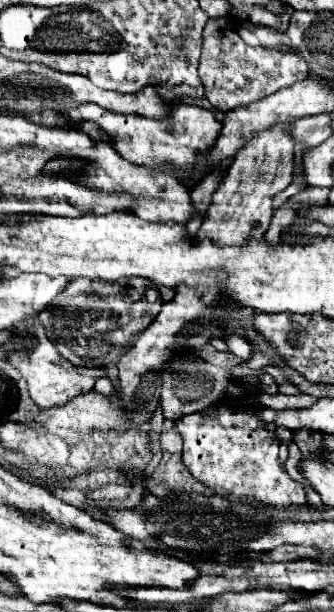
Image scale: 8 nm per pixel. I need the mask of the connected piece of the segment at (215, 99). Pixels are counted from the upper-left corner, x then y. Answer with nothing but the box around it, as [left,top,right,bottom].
[198,16,308,112]

